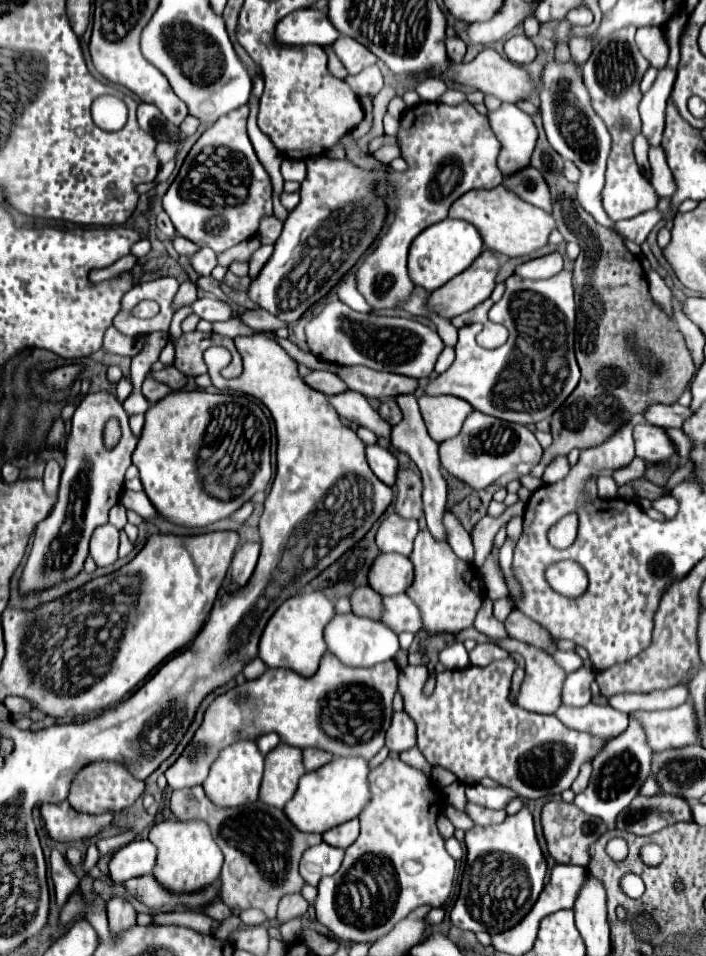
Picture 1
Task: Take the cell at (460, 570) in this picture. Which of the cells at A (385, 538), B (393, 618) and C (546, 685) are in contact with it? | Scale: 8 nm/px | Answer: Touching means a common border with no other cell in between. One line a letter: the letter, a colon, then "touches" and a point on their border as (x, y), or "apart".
A: touches (413, 543)
B: touches (418, 609)
C: touches (464, 629)

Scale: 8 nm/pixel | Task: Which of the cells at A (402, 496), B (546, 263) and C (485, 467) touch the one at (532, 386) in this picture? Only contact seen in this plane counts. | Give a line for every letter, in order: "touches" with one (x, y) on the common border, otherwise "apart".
A: apart
B: touches (537, 279)
C: touches (501, 419)

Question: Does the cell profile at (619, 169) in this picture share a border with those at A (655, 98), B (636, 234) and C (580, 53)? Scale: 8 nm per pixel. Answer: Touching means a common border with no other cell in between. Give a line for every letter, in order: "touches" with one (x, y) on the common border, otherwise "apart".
A: touches (639, 113)
B: touches (635, 215)
C: touches (588, 58)

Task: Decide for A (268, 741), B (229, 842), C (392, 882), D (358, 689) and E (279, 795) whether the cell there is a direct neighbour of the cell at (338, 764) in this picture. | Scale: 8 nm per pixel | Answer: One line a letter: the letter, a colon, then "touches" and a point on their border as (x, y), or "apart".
A: apart
B: touches (297, 827)
C: touches (370, 793)
D: touches (353, 755)
E: touches (295, 791)

